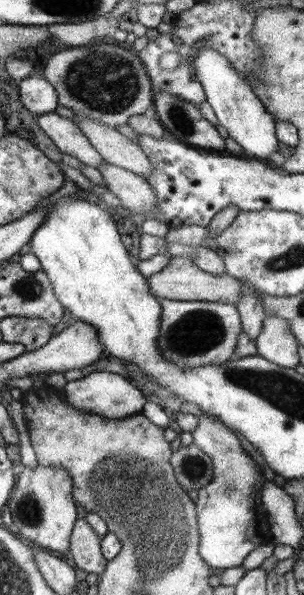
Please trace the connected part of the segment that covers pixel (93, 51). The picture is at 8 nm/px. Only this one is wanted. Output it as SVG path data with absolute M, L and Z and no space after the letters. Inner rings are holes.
M95 37L85 45L50 56L42 73L56 91L57 104L113 129L124 126L130 116L144 114L153 106L152 86L145 67L134 51L123 50L113 37Z

